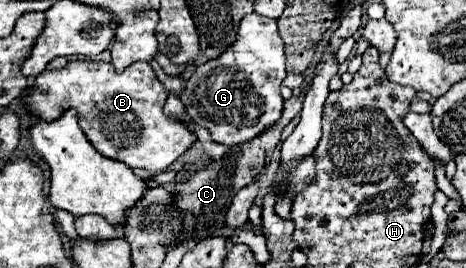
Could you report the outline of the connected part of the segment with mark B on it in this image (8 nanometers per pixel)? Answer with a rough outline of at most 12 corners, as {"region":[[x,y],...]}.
{"region":[[70,61],[26,105],[74,107],[104,157],[160,173],[198,139],[150,63]]}

